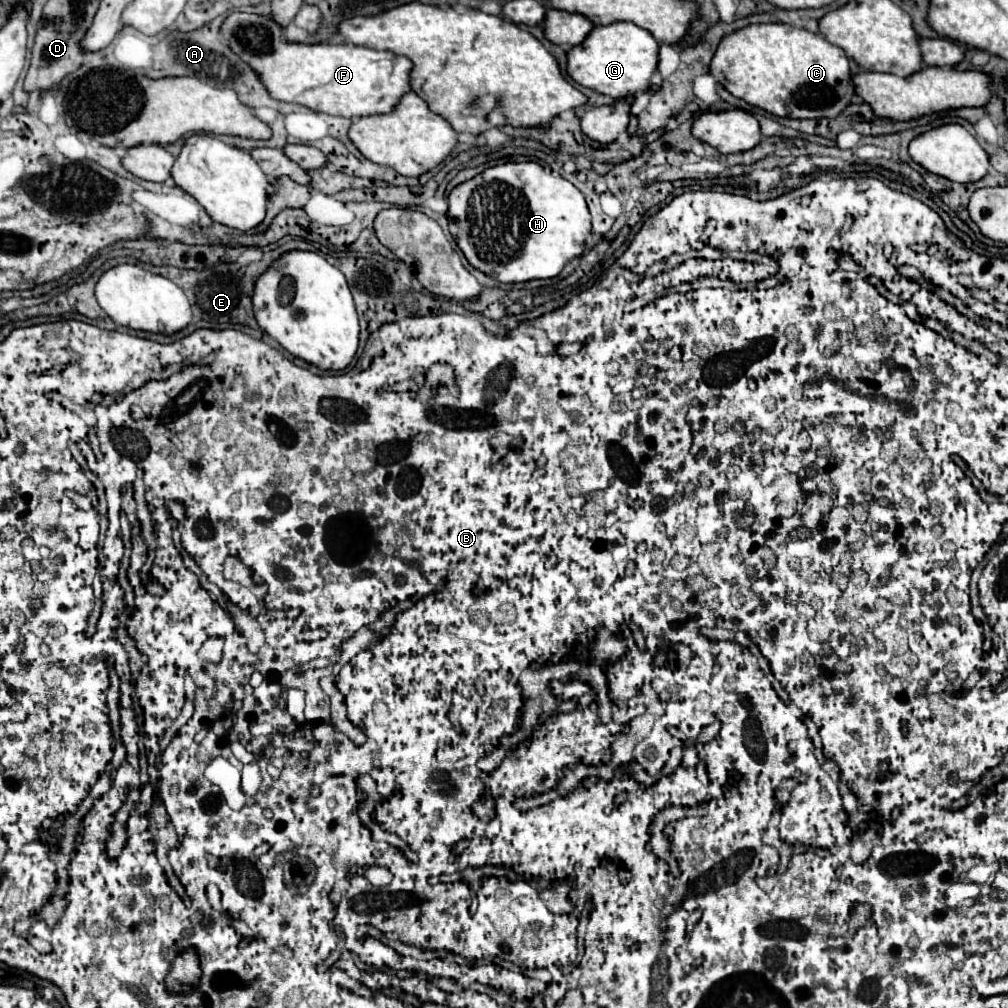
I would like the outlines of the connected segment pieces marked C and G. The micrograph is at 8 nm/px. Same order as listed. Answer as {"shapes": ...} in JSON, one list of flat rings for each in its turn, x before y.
{"shapes":[[[761,23,727,35,711,61,711,75,735,97,777,117,837,117,855,97,845,51,825,37,785,23]],[[633,23,599,25,589,37,567,51,567,73,579,85,595,89,613,99,625,99,651,89,651,77,657,73,659,41]]]}

